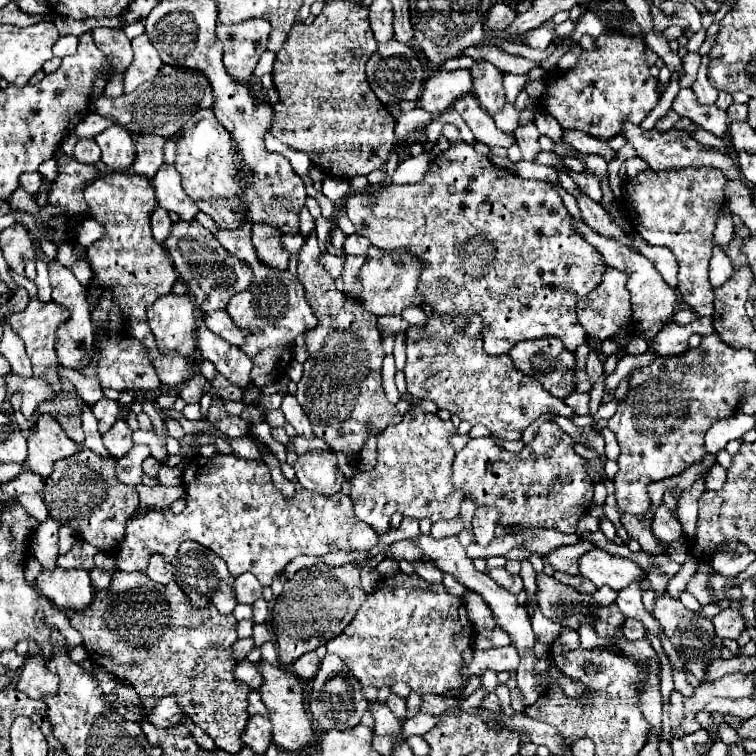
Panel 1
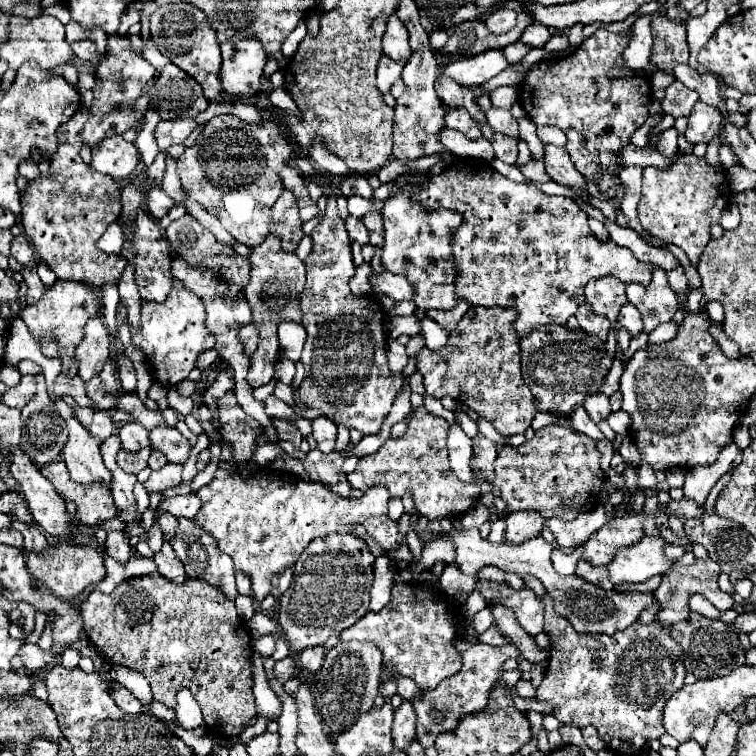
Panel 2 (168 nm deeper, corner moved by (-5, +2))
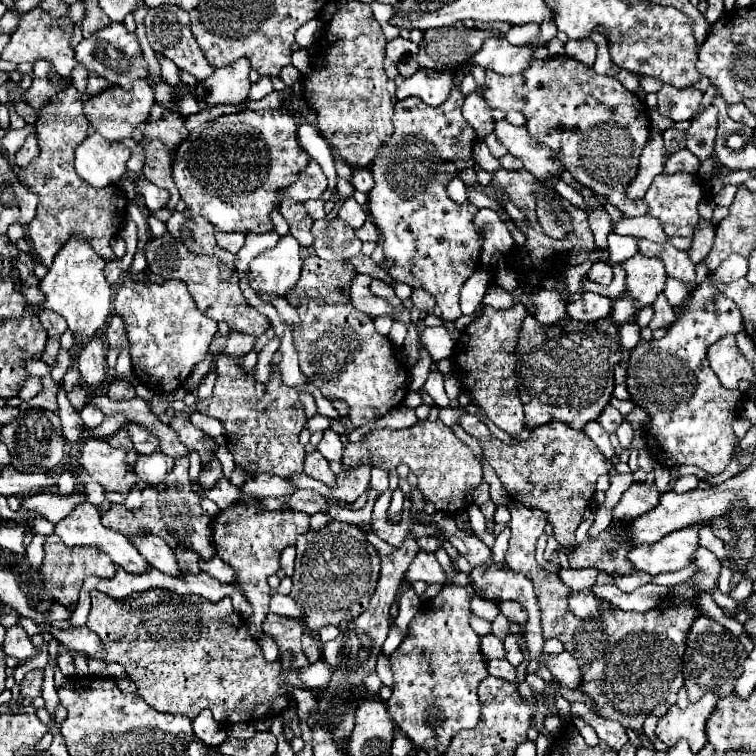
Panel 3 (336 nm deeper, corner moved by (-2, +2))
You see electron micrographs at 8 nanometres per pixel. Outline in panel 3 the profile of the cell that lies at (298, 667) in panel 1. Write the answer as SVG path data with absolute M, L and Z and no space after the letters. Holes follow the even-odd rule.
M304 633L304 635L302 635L302 651L304 651L304 655L306 655L312 663L316 663L316 661L320 659L320 655L322 655L322 645L320 645L318 637L312 635L312 633Z

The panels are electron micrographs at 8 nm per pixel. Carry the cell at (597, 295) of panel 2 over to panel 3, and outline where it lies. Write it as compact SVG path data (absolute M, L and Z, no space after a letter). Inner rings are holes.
M594 263L592 269L588 271L588 279L594 283L610 283L612 281L612 267L608 263Z

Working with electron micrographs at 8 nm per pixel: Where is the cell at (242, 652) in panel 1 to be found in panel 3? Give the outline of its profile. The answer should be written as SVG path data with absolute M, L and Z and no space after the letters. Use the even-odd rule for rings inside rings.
M262 635L262 637L258 639L258 643L260 643L260 647L262 647L262 651L264 651L264 657L266 657L268 661L276 661L276 659L278 659L278 645L276 645L276 641L274 641L270 635Z

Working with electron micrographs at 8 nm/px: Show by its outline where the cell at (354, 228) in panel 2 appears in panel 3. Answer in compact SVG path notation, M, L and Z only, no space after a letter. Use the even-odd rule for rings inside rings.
M346 197L346 201L344 201L344 203L342 203L342 207L340 207L338 217L340 217L340 219L344 219L352 229L362 227L362 225L364 225L364 221L366 221L366 213L364 213L364 209L356 203L356 199L354 199L354 197Z

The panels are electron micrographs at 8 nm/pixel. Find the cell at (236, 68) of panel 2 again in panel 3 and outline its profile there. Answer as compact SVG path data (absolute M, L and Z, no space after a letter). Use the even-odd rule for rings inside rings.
M238 59L226 69L216 69L202 85L196 85L194 95L204 105L222 105L232 103L238 105L248 99L250 79L248 79L250 63L248 59Z

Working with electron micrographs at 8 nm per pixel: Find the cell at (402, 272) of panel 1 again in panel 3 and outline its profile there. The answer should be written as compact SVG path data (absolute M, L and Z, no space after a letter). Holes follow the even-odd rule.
M456 83L448 95L448 99L438 105L430 107L426 105L420 97L408 97L406 101L398 101L394 109L394 135L378 155L374 157L374 163L370 167L370 173L374 177L374 187L366 195L366 213L374 221L374 225L380 229L384 237L384 259L386 259L386 271L390 277L396 281L410 285L414 289L424 289L428 291L434 299L436 305L442 311L444 321L456 321L460 313L460 287L462 283L478 269L478 259L480 259L480 249L484 243L482 233L474 227L474 217L478 213L478 207L472 203L458 205L454 203L448 193L446 185L450 179L458 177L460 171L468 169L474 165L472 157L472 147L478 141L474 127L462 117L462 103L464 95L460 91L460 85Z

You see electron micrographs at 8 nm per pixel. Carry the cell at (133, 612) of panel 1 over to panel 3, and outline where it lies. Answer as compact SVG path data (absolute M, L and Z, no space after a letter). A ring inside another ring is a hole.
M150 589L150 591L144 591L138 599L132 599L132 597L126 597L126 599L112 599L108 597L106 593L102 591L94 591L92 593L92 609L90 609L90 615L88 615L88 621L86 625L100 637L100 641L104 643L104 651L106 651L106 663L120 663L126 673L132 677L132 681L136 683L138 687L138 693L142 695L142 699L154 707L156 711L162 711L162 713L180 713L180 715L186 715L188 719L194 719L202 709L210 709L214 719L220 723L220 725L230 725L230 723L238 723L238 721L258 721L262 717L268 717L268 715L278 715L284 711L284 707L288 707L288 697L284 699L284 691L280 691L280 661L276 663L268 663L262 655L262 649L258 645L258 641L254 641L250 637L250 633L246 633L246 625L242 621L242 617L234 611L232 607L232 601L230 597L224 597L220 599L218 603L212 603L200 595L174 595L172 591L164 591L164 589Z

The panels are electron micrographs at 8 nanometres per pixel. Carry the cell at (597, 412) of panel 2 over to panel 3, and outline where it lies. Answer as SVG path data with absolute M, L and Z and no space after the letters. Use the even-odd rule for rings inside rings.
M606 405L606 409L602 411L602 415L600 415L600 419L598 419L598 423L606 429L606 433L614 433L616 429L618 429L618 425L622 423L622 415L616 411L616 407L612 407L612 405Z

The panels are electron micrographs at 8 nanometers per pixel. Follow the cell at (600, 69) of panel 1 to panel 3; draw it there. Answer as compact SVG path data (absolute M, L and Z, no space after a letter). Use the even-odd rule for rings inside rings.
M550 57L550 59L546 59L546 61L536 59L536 61L532 61L532 67L530 67L530 69L526 69L526 71L520 73L520 75L510 75L510 77L498 75L498 73L494 73L494 71L488 69L488 71L486 71L486 81L484 81L482 93L484 93L484 99L488 101L488 105L494 107L494 109L522 111L522 113L526 115L526 119L528 119L528 133L530 133L538 143L546 143L546 145L550 145L550 147L558 153L560 163L566 167L566 171L572 173L572 177L574 177L578 183L586 185L588 189L592 189L592 191L598 193L598 195L604 195L604 197L606 197L612 205L616 205L626 217L646 215L646 203L644 203L644 199L630 199L630 197L626 195L626 187L630 185L630 181L632 181L632 179L636 177L636 173L638 173L638 167L640 167L640 155L642 155L642 149L644 149L644 145L646 145L646 141L648 141L648 137L650 137L650 117L648 117L648 109L646 109L644 101L642 101L636 93L630 93L630 91L628 91L618 79L614 79L614 77L606 77L606 75L598 75L592 67L584 67L580 61L570 59L570 57Z

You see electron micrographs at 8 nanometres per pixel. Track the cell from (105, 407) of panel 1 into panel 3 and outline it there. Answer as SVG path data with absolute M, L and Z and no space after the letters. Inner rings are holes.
M86 405L82 411L80 411L80 417L82 417L82 421L86 423L86 427L90 427L90 429L94 429L94 427L98 427L100 423L102 423L102 411L100 409L94 409L94 405Z

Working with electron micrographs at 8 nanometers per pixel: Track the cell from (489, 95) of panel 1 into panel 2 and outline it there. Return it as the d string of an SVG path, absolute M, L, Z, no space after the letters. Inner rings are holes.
M491 107L491 109L487 111L487 123L491 125L493 131L505 133L505 135L513 135L513 137L519 135L519 131L517 131L517 121L515 121L515 117L509 113L509 109Z

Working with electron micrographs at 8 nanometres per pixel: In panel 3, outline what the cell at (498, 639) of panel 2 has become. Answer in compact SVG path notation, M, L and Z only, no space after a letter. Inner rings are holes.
M502 613L492 621L492 633L504 641L504 637L510 633L510 625L506 621L506 617L502 617Z

